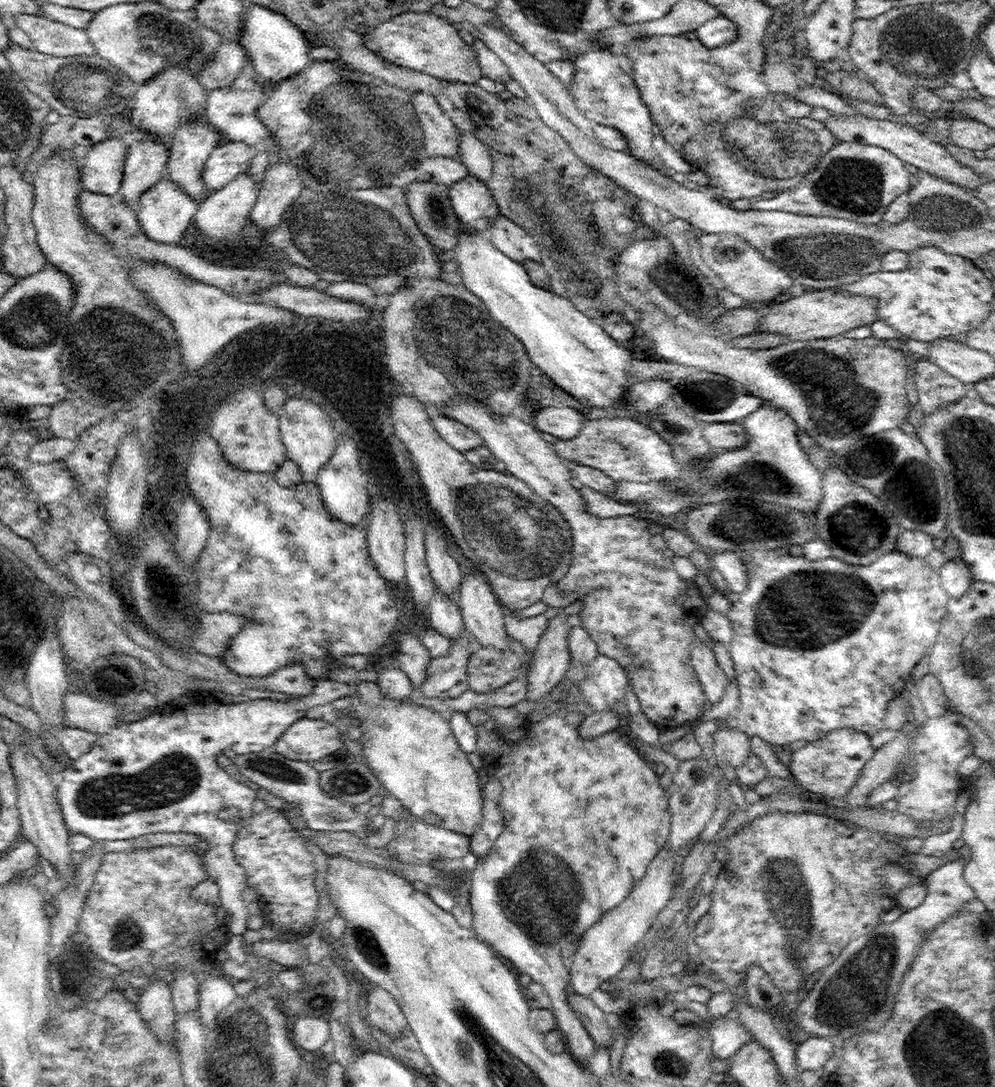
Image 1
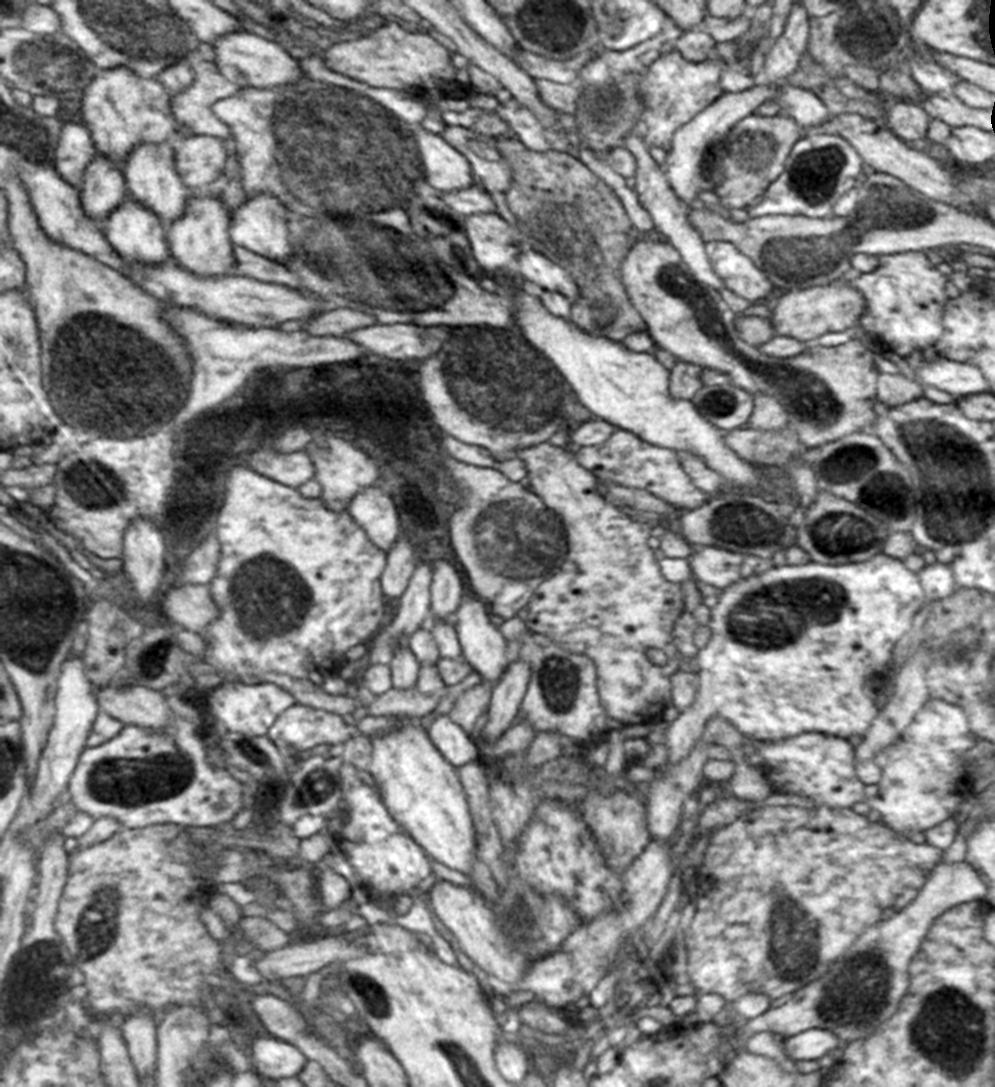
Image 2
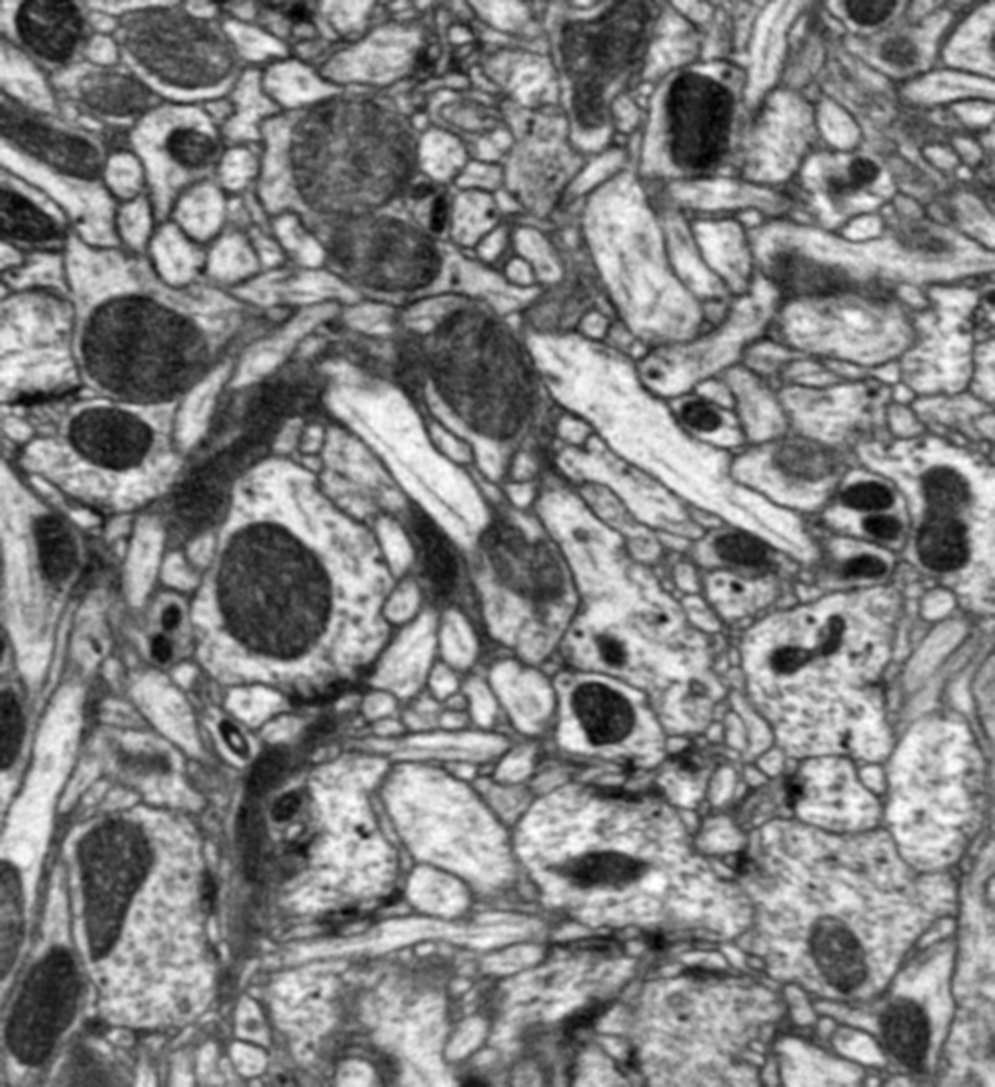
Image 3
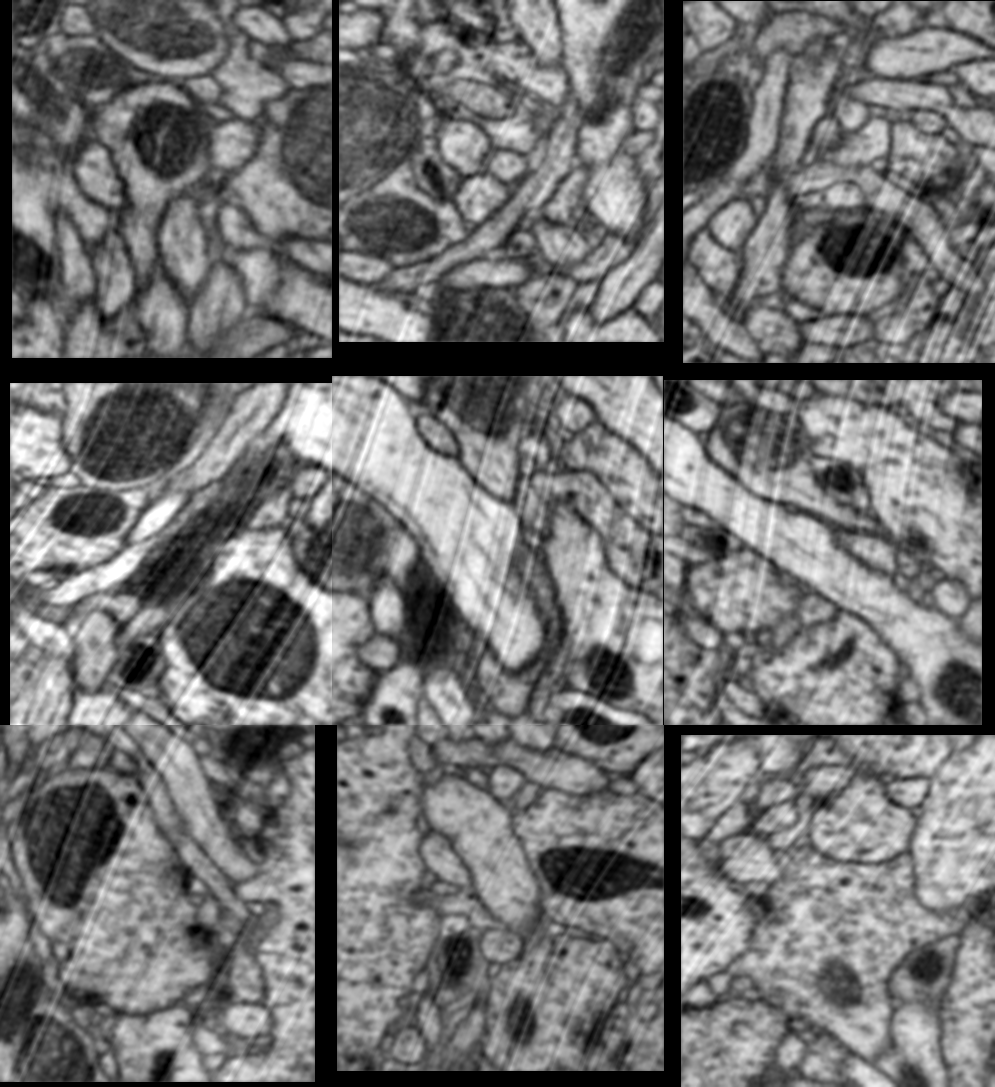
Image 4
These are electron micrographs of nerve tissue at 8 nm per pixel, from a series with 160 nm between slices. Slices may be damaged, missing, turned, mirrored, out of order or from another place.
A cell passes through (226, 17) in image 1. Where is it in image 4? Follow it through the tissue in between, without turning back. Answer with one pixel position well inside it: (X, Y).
(262, 25)

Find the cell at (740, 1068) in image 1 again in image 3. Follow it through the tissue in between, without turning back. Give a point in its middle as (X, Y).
(824, 1085)

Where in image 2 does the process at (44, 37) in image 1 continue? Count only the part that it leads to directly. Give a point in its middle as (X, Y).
(42, 19)

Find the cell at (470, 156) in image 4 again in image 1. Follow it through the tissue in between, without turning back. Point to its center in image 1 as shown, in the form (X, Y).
(441, 138)

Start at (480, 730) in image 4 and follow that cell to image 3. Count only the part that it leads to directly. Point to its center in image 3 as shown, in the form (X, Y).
(484, 709)

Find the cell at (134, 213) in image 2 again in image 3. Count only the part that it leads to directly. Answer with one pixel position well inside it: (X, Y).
(180, 259)

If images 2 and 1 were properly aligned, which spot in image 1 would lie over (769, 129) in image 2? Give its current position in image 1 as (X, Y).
(799, 128)

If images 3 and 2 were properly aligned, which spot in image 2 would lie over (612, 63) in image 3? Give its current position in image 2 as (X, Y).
(622, 124)

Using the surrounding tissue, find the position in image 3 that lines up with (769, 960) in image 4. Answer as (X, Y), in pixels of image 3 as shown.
(775, 933)

